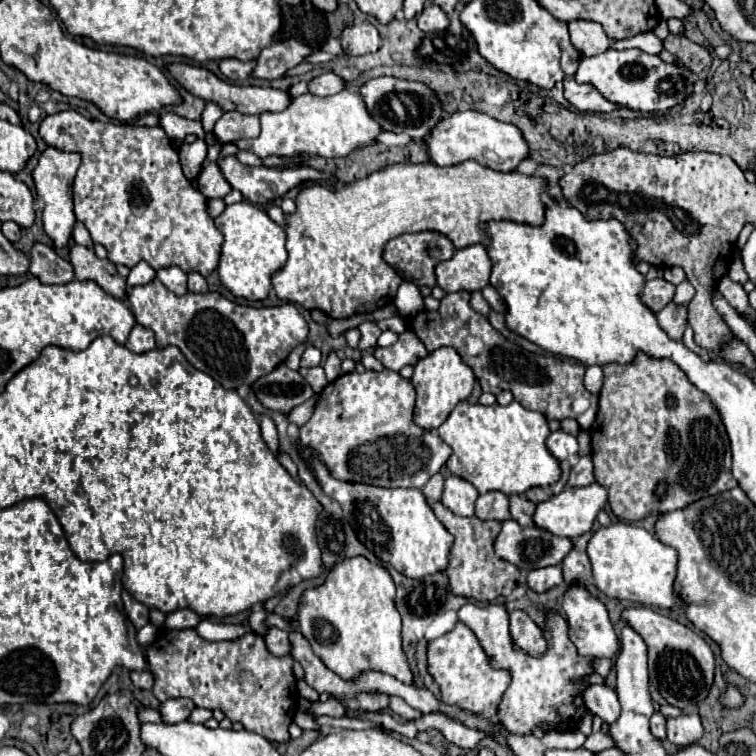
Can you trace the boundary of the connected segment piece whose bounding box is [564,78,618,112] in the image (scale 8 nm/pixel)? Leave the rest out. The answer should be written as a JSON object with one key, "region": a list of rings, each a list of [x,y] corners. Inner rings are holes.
{"region":[[[574,78],[564,80],[564,98],[582,112],[612,112],[618,104],[608,102],[592,84],[578,84]]]}

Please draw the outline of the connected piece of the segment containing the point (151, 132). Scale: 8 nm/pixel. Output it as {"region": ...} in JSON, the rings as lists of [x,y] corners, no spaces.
{"region":[[[66,110],[44,118],[40,124],[40,136],[48,146],[82,154],[82,164],[72,186],[74,212],[76,218],[88,228],[92,242],[106,246],[110,262],[132,268],[140,260],[146,260],[154,270],[176,264],[184,272],[196,270],[202,276],[208,276],[218,266],[224,238],[206,210],[208,198],[202,196],[202,192],[198,192],[182,174],[178,152],[160,126],[132,126],[88,120],[76,110]]]}

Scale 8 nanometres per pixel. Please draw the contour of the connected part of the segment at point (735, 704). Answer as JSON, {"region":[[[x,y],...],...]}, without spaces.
{"region":[[[728,684],[726,690],[720,694],[720,704],[724,708],[740,708],[744,702],[746,702],[746,696],[734,684]]]}

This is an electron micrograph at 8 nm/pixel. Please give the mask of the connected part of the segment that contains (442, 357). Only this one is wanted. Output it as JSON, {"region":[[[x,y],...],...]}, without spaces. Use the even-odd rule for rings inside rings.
{"region":[[[442,346],[416,362],[412,384],[418,394],[414,422],[418,426],[422,426],[424,430],[434,430],[448,418],[448,414],[454,410],[454,406],[458,402],[462,402],[470,396],[470,392],[476,384],[476,376],[472,372],[472,368],[462,360],[462,356],[458,354],[456,348]]]}

